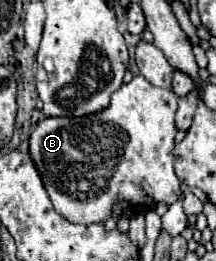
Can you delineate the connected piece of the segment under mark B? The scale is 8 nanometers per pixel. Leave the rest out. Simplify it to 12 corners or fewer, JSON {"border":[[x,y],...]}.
{"border":[[139,74],[109,108],[39,120],[55,210],[177,202],[177,96]]}

